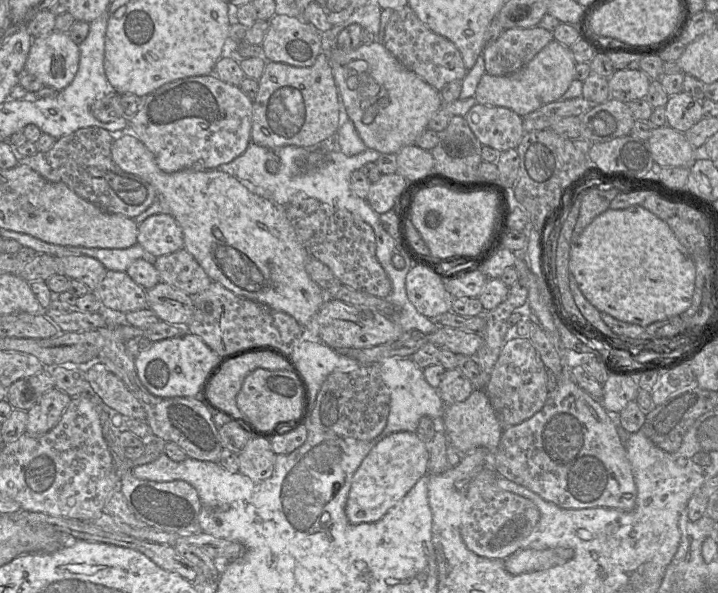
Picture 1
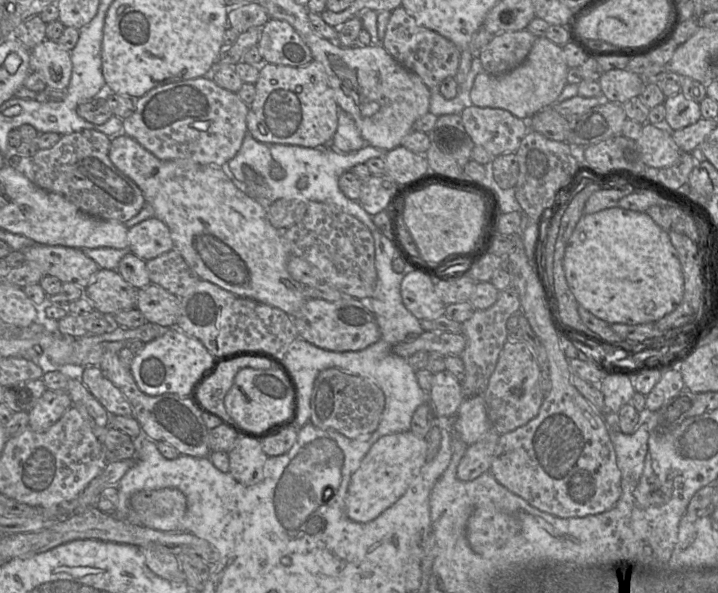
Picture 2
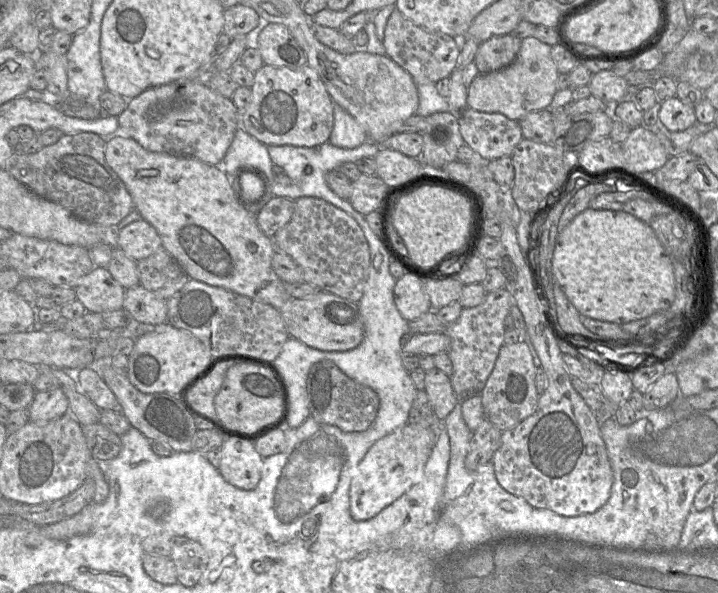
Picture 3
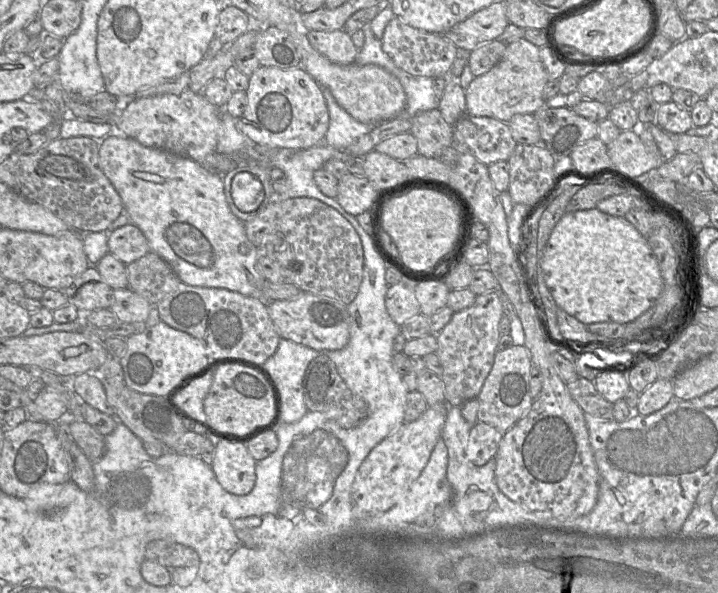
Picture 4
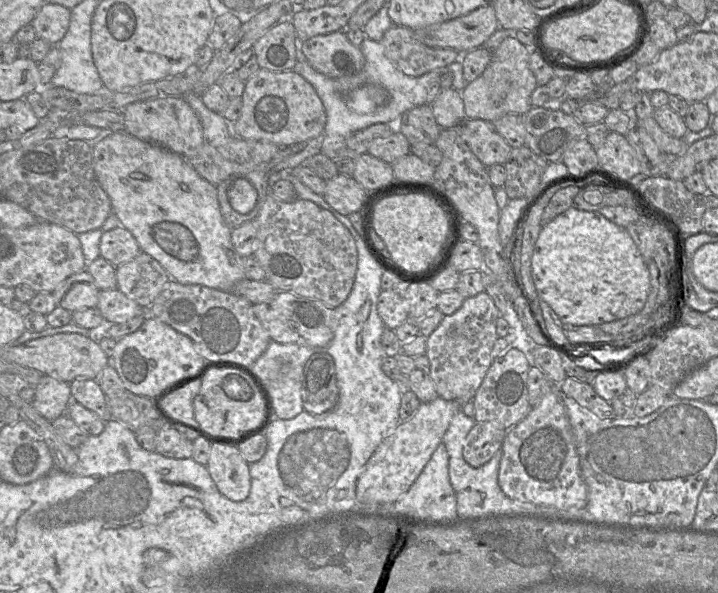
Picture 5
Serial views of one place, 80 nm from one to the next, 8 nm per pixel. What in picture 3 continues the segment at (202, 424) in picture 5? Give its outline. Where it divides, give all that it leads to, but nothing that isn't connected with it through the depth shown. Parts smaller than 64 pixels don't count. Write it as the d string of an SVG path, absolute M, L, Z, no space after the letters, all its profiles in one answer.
M235 363L226 373L221 389L214 399L214 406L220 427L254 432L276 420L281 414L282 394L271 371L265 367Z

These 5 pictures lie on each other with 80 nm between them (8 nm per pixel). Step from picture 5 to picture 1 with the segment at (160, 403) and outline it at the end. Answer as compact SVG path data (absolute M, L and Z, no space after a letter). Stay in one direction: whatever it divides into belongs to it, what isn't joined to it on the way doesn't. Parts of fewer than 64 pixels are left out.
M260 352L254 354L248 354L237 359L231 360L225 363L216 375L207 384L204 397L211 409L215 408L220 412L223 412L233 418L233 420L238 421L238 419L243 418L243 414L237 407L236 397L242 388L242 384L246 376L254 371L255 369L267 369L271 371L277 370L287 370L289 369L288 363L270 352Z

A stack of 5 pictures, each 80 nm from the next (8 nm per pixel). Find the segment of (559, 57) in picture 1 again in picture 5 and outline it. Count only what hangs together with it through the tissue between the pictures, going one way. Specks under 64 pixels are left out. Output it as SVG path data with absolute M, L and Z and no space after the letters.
M513 37L506 38L493 51L484 72L461 91L466 119L494 122L508 114L523 115L532 108L531 95L538 85L529 68L531 52Z

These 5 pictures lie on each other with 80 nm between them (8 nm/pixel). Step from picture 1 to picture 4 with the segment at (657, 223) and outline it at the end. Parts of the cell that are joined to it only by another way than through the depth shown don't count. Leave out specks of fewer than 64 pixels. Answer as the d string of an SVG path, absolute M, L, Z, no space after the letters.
M593 208L565 213L554 227L548 242L535 258L536 277L542 272L557 307L583 324L628 323L645 313L662 292L659 264L647 239L625 218Z

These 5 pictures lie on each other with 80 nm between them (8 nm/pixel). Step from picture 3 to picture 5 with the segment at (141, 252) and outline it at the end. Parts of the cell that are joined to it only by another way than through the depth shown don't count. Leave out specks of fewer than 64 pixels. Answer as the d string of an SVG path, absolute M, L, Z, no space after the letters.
M124 227L103 232L99 249L100 257L115 267L133 260L141 253L138 242L131 232Z

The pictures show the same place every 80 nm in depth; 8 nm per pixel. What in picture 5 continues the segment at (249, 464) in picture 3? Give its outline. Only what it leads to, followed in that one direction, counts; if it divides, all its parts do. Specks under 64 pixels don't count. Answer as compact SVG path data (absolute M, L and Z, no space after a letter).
M212 444L206 465L219 492L229 500L245 500L251 488L249 464L235 447Z

